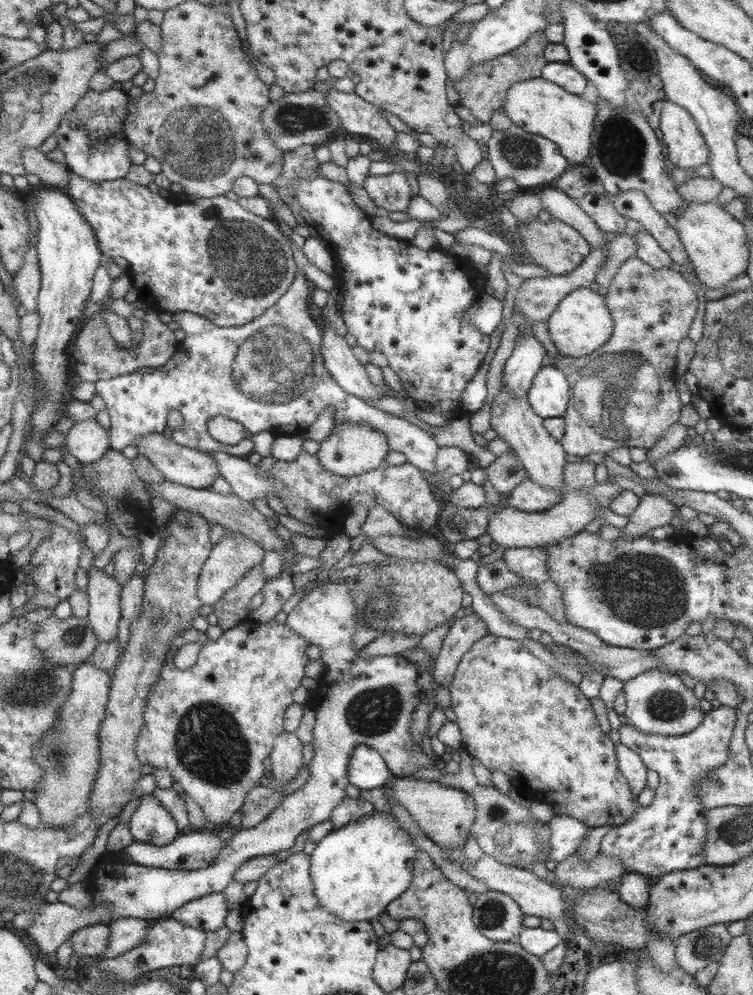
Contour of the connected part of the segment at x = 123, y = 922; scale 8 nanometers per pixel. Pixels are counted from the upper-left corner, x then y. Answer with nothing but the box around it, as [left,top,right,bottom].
[103,918,147,959]

